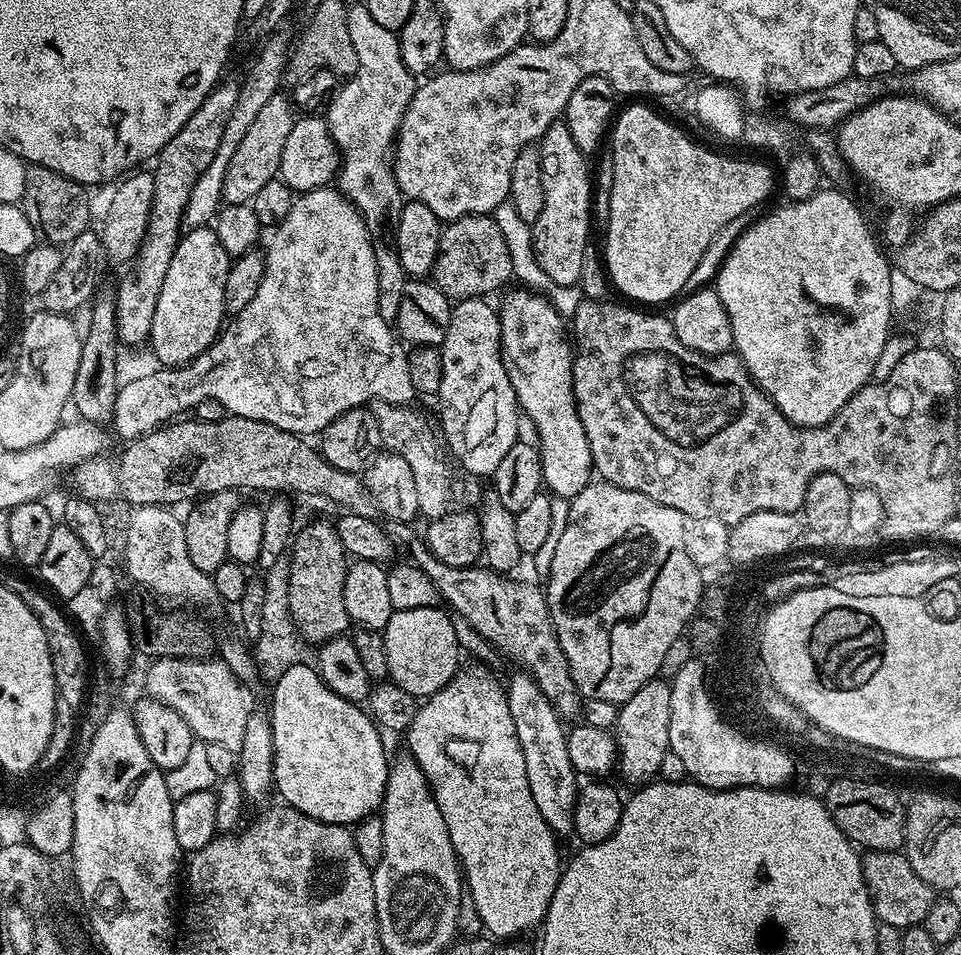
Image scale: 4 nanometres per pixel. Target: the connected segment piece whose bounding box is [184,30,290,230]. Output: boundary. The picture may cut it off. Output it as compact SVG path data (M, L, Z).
M284 30L273 32L259 45L258 51L260 53L257 54L256 61L253 62L252 69L248 72L248 77L243 77L240 83L238 106L234 106L234 114L230 114L230 119L226 122L222 142L218 142L218 154L214 154L210 166L206 166L206 170L202 170L198 182L194 182L194 190L190 190L190 202L186 202L184 211L185 229L202 228L215 221L224 198L222 182L226 182L226 169L230 166L230 158L234 158L234 150L238 150L242 137L246 135L246 130L250 130L254 117L262 111L262 106L266 106L266 102L270 102L270 98L274 98L281 91L280 80L282 84L290 59L290 40L288 44L287 34L284 33Z

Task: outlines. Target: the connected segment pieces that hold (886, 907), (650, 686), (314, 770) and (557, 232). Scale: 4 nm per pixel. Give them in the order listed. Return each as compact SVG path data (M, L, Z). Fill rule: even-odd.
M903 851L869 852L862 856L864 881L872 896L872 908L880 924L889 924L901 930L923 925L927 911L938 898L937 889L931 888L910 866Z
M657 678L646 682L638 694L634 694L622 705L619 705L619 712L614 727L614 739L622 753L622 764L624 760L624 776L632 783L632 786L643 786L655 781L660 774L662 758L670 750L670 694L672 693L671 683L667 679Z
M312 664L290 666L271 685L272 733L274 734L274 788L285 805L297 808L327 824L355 826L367 816L379 813L388 781L390 755L384 749L381 729L359 703L334 694Z
M551 124L538 141L542 158L542 214L532 225L532 241L538 258L538 266L550 274L554 282L562 286L579 285L583 274L585 256L590 251L588 231L593 231L592 201L594 176L588 172L589 157L578 150L574 138L570 138L567 124Z

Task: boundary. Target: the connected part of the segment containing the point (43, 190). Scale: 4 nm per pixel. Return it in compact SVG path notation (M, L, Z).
M29 165L26 186L23 187L21 208L34 226L37 235L47 243L66 246L70 241L89 229L90 198L87 187L68 176L58 174L49 167Z

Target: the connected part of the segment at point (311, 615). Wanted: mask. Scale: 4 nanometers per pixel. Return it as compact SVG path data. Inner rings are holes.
M316 520L301 532L299 529L290 545L291 556L292 561L286 565L290 614L301 636L309 644L319 646L335 636L345 635L350 628L344 601L344 583L350 556L344 551L335 523Z

